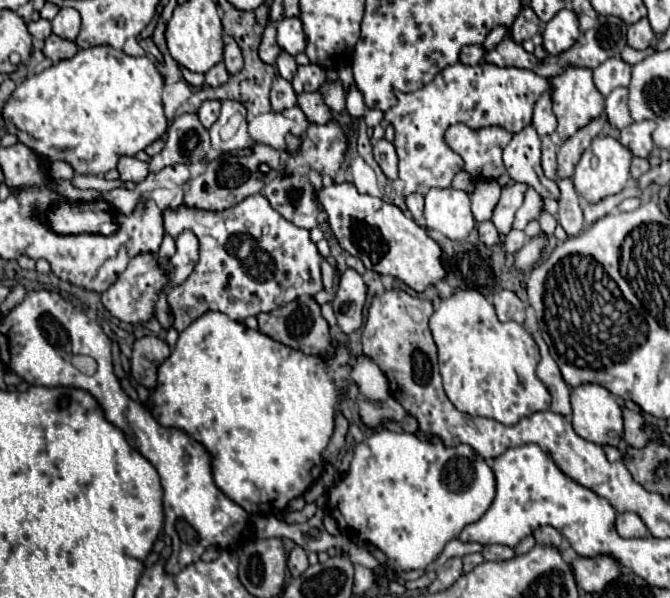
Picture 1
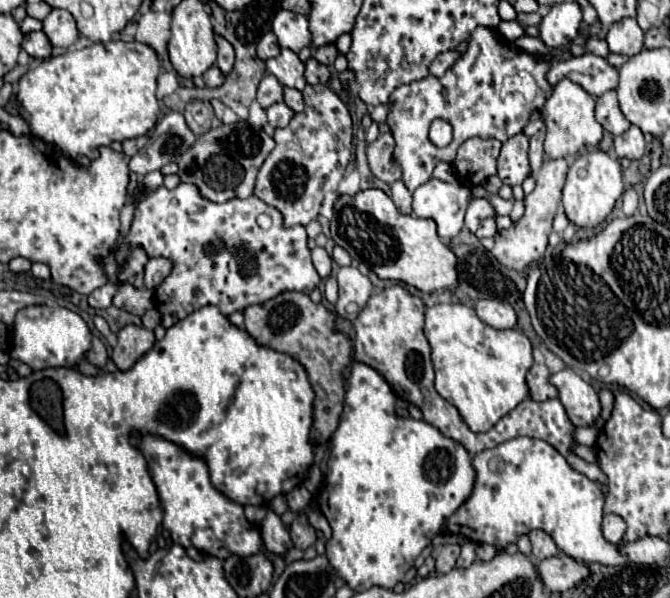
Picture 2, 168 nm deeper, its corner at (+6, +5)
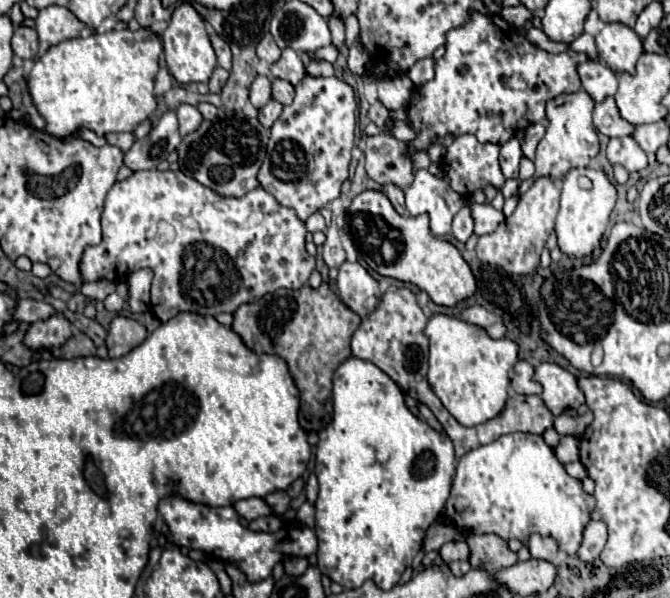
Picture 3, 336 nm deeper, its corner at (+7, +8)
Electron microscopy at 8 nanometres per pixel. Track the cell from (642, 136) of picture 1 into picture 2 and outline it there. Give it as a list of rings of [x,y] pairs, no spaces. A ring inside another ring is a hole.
[[[631,125],[625,133],[615,137],[615,153],[619,159],[627,157],[627,159],[641,159],[645,151],[645,137],[641,133],[641,129],[637,129],[635,125]]]

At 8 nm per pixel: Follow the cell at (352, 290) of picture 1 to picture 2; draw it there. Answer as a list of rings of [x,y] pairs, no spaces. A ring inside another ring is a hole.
[[[341,267],[337,273],[337,281],[339,281],[339,301],[335,305],[335,313],[341,319],[353,321],[365,307],[373,285],[355,267]]]

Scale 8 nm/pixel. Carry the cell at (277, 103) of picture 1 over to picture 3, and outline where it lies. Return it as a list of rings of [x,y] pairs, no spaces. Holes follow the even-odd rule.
[[[258,76],[250,86],[250,102],[254,108],[262,108],[272,98],[270,80],[266,76]]]

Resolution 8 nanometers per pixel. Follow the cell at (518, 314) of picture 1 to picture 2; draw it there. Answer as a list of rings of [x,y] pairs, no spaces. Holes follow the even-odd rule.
[[[479,299],[475,305],[477,315],[481,317],[481,321],[485,321],[487,325],[495,327],[495,329],[513,329],[517,327],[517,315],[511,307],[511,303],[503,301],[503,299]]]

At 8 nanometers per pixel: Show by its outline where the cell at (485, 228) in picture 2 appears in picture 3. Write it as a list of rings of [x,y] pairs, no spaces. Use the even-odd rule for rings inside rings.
[[[466,200],[466,206],[470,208],[470,216],[474,220],[474,234],[478,236],[494,232],[504,220],[502,210],[496,210],[492,204],[478,204],[474,200]]]

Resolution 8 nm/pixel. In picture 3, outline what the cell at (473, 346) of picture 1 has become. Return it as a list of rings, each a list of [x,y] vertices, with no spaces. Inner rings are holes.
[[[446,314],[428,320],[424,334],[430,340],[428,382],[444,408],[462,426],[478,426],[500,414],[508,398],[508,372],[518,362],[518,346],[508,340],[492,340],[484,330]]]

